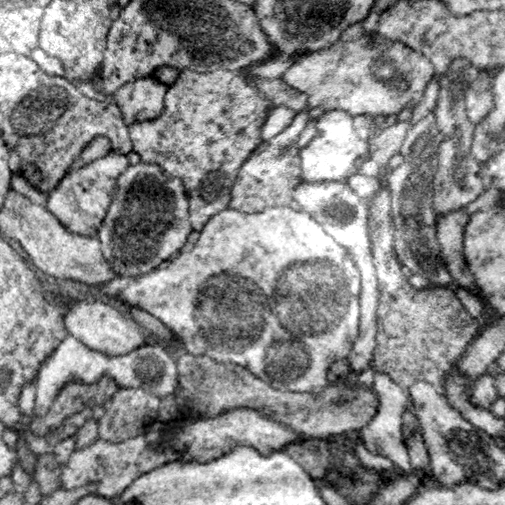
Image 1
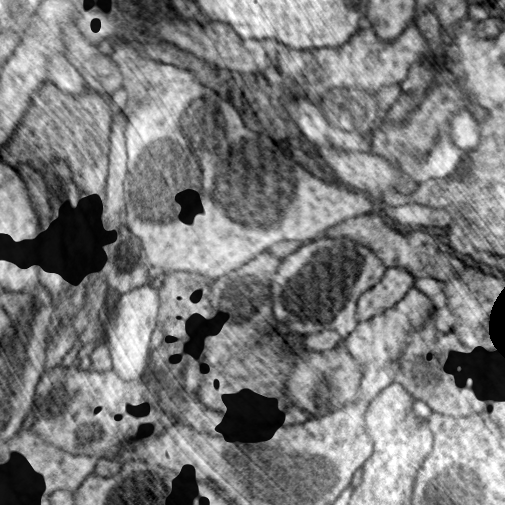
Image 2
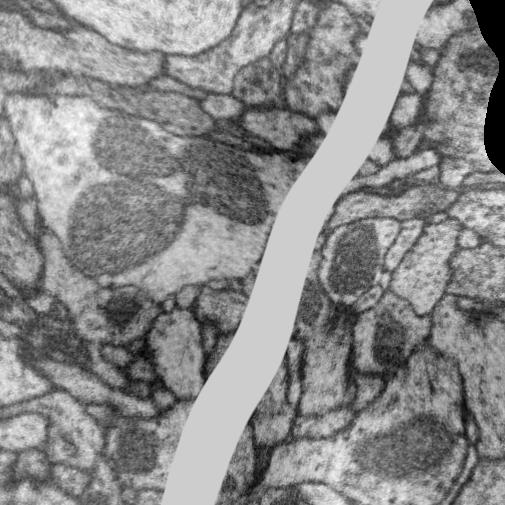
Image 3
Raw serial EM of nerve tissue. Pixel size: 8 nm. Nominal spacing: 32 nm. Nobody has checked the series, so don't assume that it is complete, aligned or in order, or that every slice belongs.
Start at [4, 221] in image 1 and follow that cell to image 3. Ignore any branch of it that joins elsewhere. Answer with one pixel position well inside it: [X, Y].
[424, 202]

